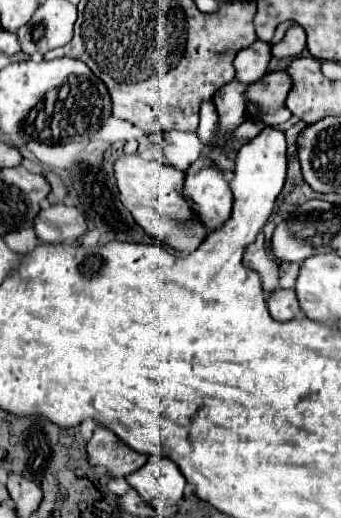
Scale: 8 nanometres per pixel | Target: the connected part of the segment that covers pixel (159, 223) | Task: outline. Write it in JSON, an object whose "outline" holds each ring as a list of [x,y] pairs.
{"outline":[[[124,154],[114,164],[114,176],[120,190],[120,200],[130,210],[136,224],[146,234],[160,240],[168,248],[174,248],[178,252],[194,252],[210,234],[210,230],[198,220],[198,216],[192,212],[182,194],[184,186],[182,170],[176,170],[174,166],[156,160],[146,162],[136,154],[134,156]]]}

